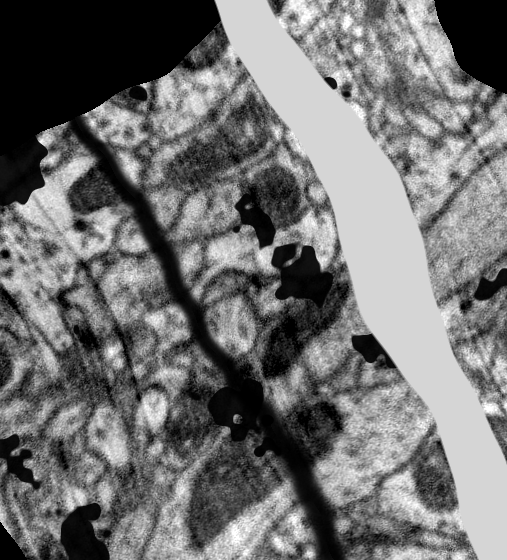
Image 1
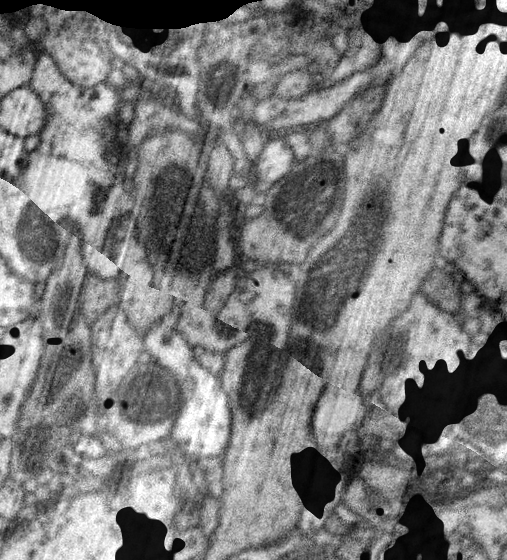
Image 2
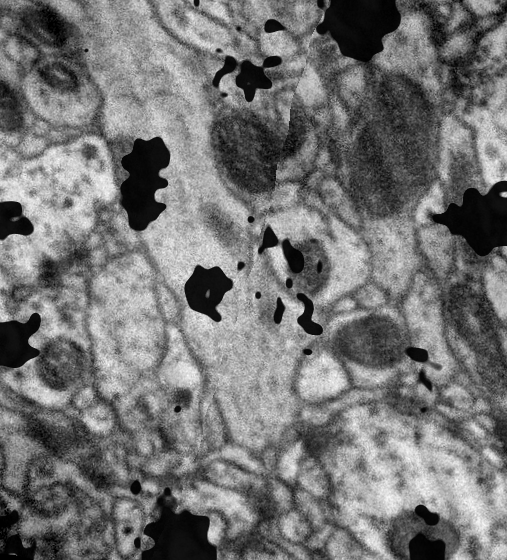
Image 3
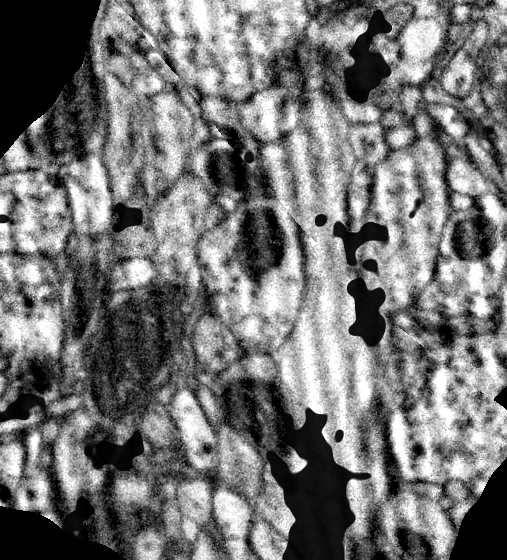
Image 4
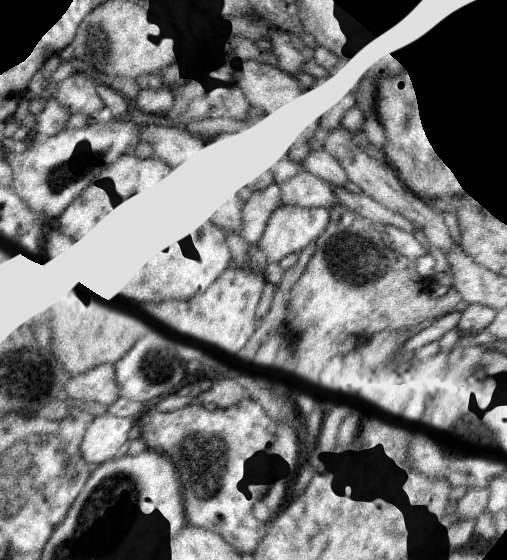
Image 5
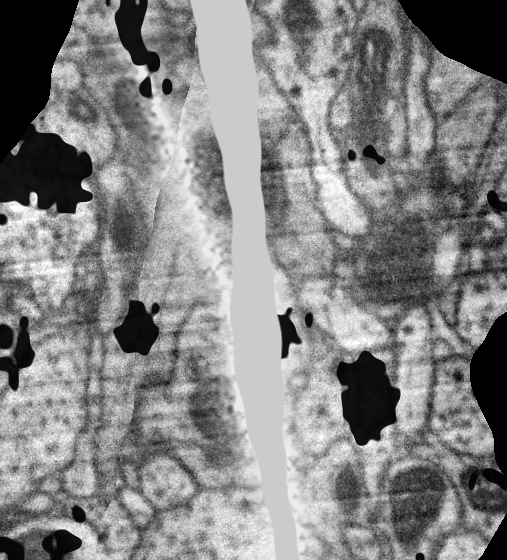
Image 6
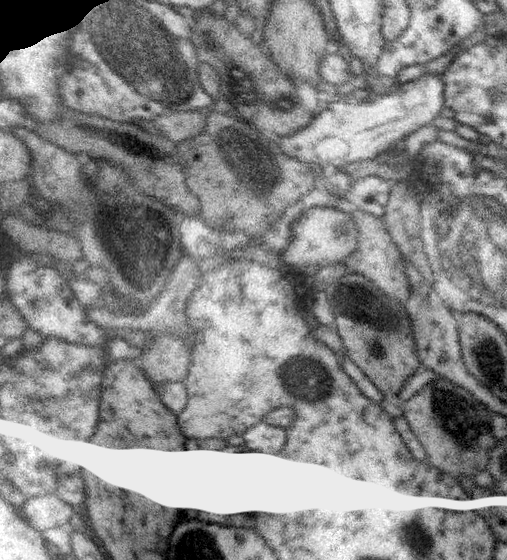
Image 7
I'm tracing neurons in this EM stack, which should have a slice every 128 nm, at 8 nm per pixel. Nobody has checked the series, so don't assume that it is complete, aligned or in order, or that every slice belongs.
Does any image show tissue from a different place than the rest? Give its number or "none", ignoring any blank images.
5

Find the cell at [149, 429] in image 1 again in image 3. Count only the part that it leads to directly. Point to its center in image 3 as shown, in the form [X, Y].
[309, 90]

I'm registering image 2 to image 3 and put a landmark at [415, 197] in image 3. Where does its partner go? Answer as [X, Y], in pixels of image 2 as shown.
[155, 267]

